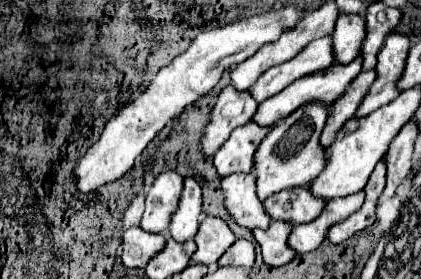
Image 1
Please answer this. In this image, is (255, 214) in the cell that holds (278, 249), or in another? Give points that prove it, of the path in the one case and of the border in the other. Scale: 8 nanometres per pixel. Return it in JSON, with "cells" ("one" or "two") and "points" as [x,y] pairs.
{"cells":"two","points":[[252,231],[254,231],[256,228],[268,229],[273,219]]}

